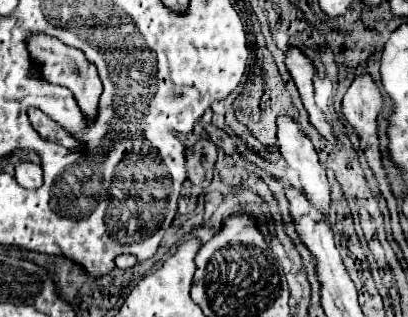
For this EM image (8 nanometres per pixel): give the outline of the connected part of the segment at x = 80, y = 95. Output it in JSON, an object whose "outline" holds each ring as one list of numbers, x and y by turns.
{"outline":[[45,33,29,35,27,37,27,49,29,49,29,55,31,55,33,63,37,65,43,79,47,79,51,83,61,83,65,87,71,87,71,93,75,95,79,107,85,109,87,115,91,115,93,109,97,109,97,101,99,101,99,95,101,95,103,87,101,87,101,81,99,81,97,67,85,59,85,53,81,53,79,49,73,49,73,47,65,45,63,41,57,41,55,37,49,37]]}

